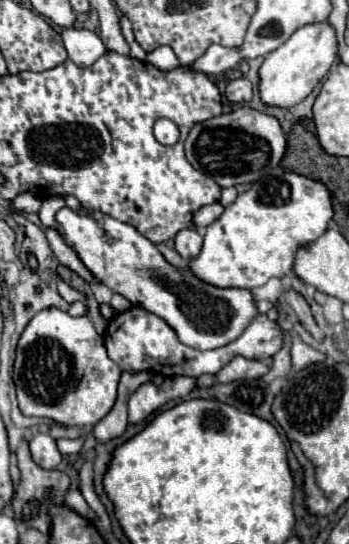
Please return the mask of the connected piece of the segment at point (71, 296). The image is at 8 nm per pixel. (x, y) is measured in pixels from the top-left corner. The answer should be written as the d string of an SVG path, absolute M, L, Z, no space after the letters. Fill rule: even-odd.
M58 278L58 292L60 292L60 296L62 296L66 302L70 302L70 304L76 302L76 300L82 300L82 302L84 302L84 296L82 296L80 292L76 292L74 288L70 288L70 286L68 286L64 280L60 280L60 278Z

